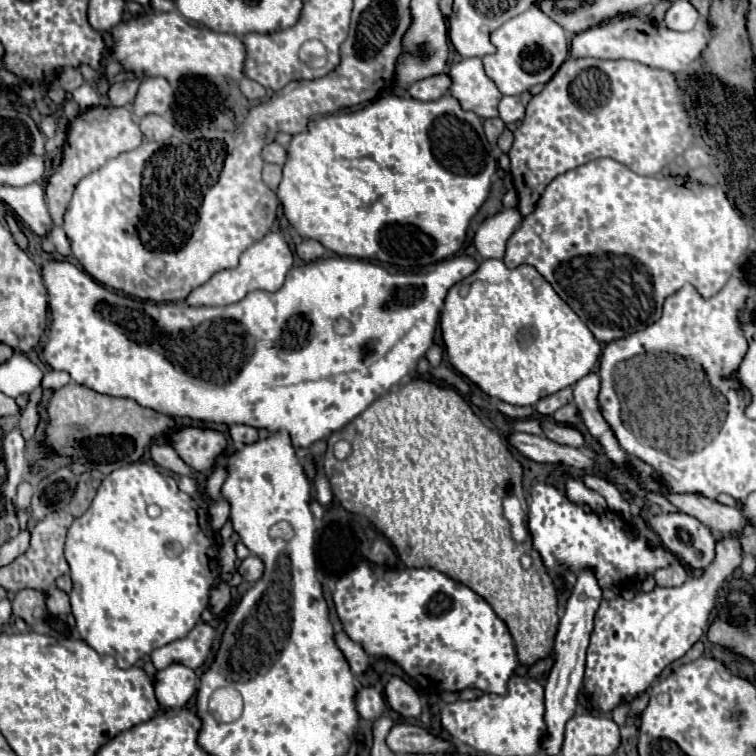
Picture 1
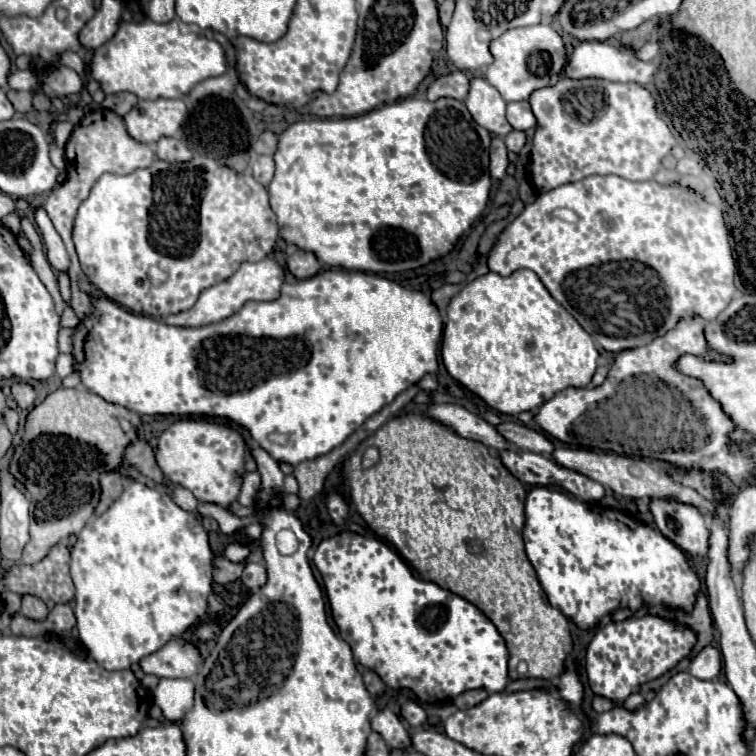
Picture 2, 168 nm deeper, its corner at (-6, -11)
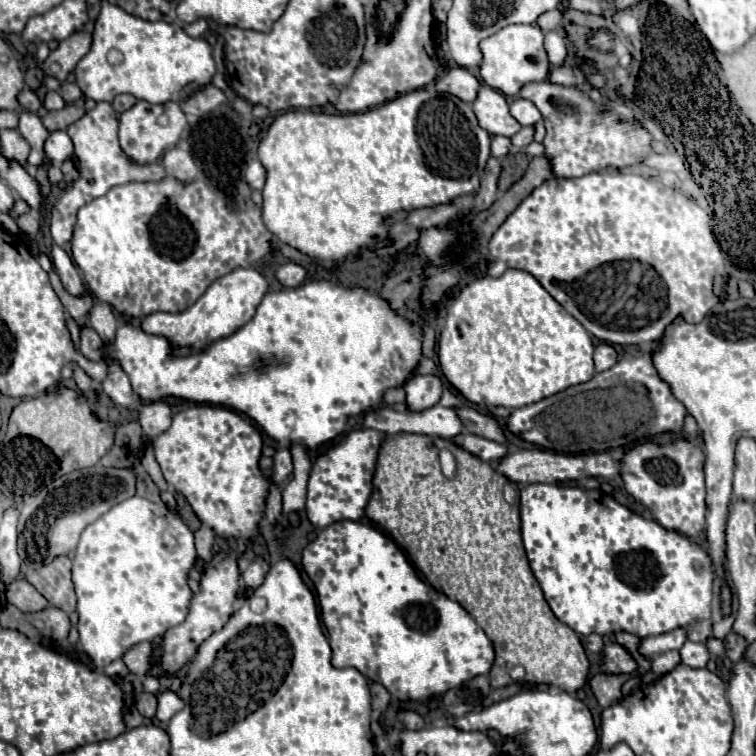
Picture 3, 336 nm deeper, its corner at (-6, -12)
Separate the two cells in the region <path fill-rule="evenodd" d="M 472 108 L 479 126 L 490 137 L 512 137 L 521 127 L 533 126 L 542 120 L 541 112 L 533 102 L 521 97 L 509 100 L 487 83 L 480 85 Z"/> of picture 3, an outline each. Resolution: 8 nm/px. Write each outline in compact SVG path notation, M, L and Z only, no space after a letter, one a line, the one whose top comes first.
M487 83L480 85L472 108L479 126L484 128L490 137L512 137L521 128L521 124L510 114L509 98Z
M514 97L509 100L510 114L524 126L533 126L542 120L541 112L539 112L537 106L525 98Z

